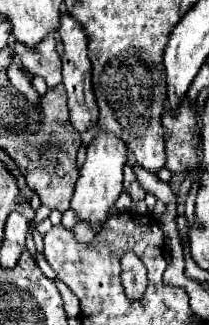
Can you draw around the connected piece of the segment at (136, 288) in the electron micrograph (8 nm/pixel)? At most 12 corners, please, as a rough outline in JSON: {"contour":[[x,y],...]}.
{"contour":[[133,253],[123,255],[123,288],[127,298],[142,298],[146,268]]}

